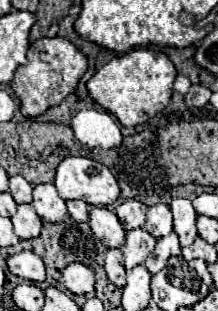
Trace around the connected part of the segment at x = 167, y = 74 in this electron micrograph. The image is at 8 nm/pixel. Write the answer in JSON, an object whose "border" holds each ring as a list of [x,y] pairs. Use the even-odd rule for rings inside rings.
{"border":[[[136,48],[126,54],[114,56],[106,66],[102,66],[88,82],[88,92],[96,104],[112,112],[122,126],[138,126],[148,122],[160,110],[170,104],[172,84],[176,80],[176,66],[162,50]]]}

